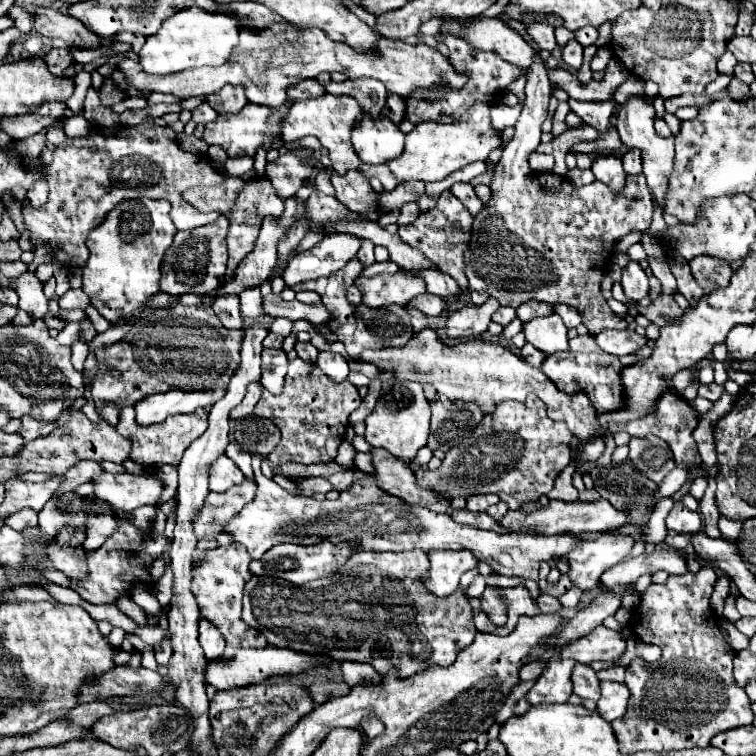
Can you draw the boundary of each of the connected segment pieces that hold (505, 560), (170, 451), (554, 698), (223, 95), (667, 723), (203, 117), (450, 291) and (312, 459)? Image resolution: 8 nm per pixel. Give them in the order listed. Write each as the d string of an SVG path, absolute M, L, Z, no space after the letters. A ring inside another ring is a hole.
M252 456L252 468L257 483L255 499L247 503L233 519L229 519L223 525L223 531L229 533L233 541L241 543L251 555L251 559L259 559L265 551L281 543L313 545L323 539L335 545L349 541L353 547L357 547L357 551L467 549L499 575L517 575L523 579L537 581L541 561L551 561L553 555L557 557L565 555L571 549L571 545L579 543L567 533L551 535L551 537L545 537L545 535L531 537L521 533L499 535L499 533L475 529L469 525L459 525L445 513L435 513L423 507L411 507L405 501L399 501L397 497L379 491L373 475L367 475L365 479L355 481L347 491L341 493L337 501L329 501L329 499L317 501L303 495L289 495L289 491L285 491L275 481L265 477L261 473L260 456ZM355 499L357 499L357 505L349 505L349 501L355 503Z
M123 407L123 413L119 415L117 423L117 433L133 441L133 461L143 465L143 467L163 467L163 465L173 465L177 467L187 445L201 437L207 431L207 413L205 409L197 409L195 413L187 415L173 415L167 417L163 423L155 425L139 425L135 421L135 411L133 407Z
M555 659L547 669L541 673L541 677L535 681L531 691L525 695L525 699L535 707L543 703L567 703L567 699L573 693L571 685L571 669L575 661L561 661Z
M227 84L219 92L210 94L206 102L218 113L235 114L245 106L248 100L243 87Z
M703 565L701 571L695 575L669 575L669 579L663 585L651 583L641 595L641 603L637 605L631 617L631 629L639 641L659 645L663 649L663 655L655 663L647 663L637 657L625 667L625 673L633 675L633 703L629 703L629 709L621 719L611 723L621 753L663 753L673 749L689 749L695 745L707 747L717 733L753 723L751 701L747 693L741 687L737 687L733 677L735 651L719 631L717 615L709 607L709 597L713 593L715 581L717 571L711 565Z
M201 103L197 109L193 109L191 111L193 113L193 121L195 123L209 123L209 121L213 121L215 117L217 117L217 113L207 105L207 103Z
M427 269L427 271L413 271L413 273L419 275L419 277L425 277L427 289L429 289L427 293L433 293L433 295L443 297L443 299L459 299L463 295L459 285L451 277L441 273L441 271Z
M293 359L289 363L289 373L287 373L287 381L285 381L285 389L279 397L267 393L263 389L263 395L255 407L255 415L261 415L261 417L267 417L271 419L279 429L281 429L281 441L279 445L267 455L267 459L273 463L273 465L281 465L281 463L287 463L287 461L293 461L293 463L303 463L303 465L311 465L311 463L329 463L335 459L335 453L337 453L337 447L339 447L339 441L343 441L345 437L345 431L347 431L347 419L351 415L351 411L355 411L359 407L359 393L357 393L357 387L351 385L349 381L341 381L341 383L335 383L331 381L315 363L307 363L303 359Z

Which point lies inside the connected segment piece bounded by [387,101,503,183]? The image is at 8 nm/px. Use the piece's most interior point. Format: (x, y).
(433, 150)

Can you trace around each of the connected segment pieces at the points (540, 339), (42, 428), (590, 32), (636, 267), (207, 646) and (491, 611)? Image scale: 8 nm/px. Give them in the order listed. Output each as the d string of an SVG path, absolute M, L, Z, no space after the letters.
M555 313L551 317L539 317L523 323L523 333L527 343L547 355L567 349L567 327Z
M23 417L21 419L21 427L19 427L19 435L25 439L25 441L31 441L31 439L37 439L37 437L43 437L47 435L49 431L55 429L55 423L43 423L43 421L35 421L31 417Z
M581 27L575 31L575 39L583 45L583 47L589 47L595 43L597 39L597 29L595 27Z
M629 261L625 267L623 267L623 277L621 277L621 287L625 291L625 295L629 299L643 299L647 297L649 293L649 279L645 275L645 271L641 269L639 263L635 261Z
M203 619L199 625L199 643L205 649L207 659L221 657L225 651L225 637L219 633L219 629L215 629L209 621L203 621Z
M487 587L481 597L481 611L489 617L493 625L503 625L507 621L507 605L495 587Z

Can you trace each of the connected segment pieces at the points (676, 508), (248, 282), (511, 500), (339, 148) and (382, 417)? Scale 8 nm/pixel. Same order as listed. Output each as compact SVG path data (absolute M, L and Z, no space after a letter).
M675 503L667 515L667 529L673 533L697 533L701 531L701 515L689 511L683 503Z
M285 199L283 217L279 217L279 221L271 221L271 217L263 221L261 235L255 249L243 259L243 265L239 265L239 273L235 273L235 277L227 281L219 289L219 293L241 293L267 279L269 271L277 261L277 241L283 233L287 233L287 225L295 221L293 215L295 215L295 201Z
M529 395L525 403L519 401L503 401L497 403L493 413L485 413L477 429L463 445L451 447L445 453L441 467L435 471L419 471L417 487L439 493L441 497L471 497L471 495L487 495L495 493L509 505L509 509L517 509L527 501L537 501L541 495L547 495L553 489L555 477L569 465L571 461L571 431L565 423L555 423L547 417L547 407L537 395Z
M325 93L323 97L317 97L317 99L307 99L307 101L295 101L289 109L289 115L283 119L283 133L281 133L281 139L285 143L291 143L291 141L297 141L305 135L313 135L321 141L321 145L327 149L329 153L329 159L331 159L331 169L337 173L337 175L345 175L347 171L351 169L359 169L361 161L353 149L353 143L351 143L351 131L353 127L357 125L357 121L361 119L361 107L359 103L353 99L353 97L347 97L347 95L331 95L331 93Z
M403 381L393 385L389 391L383 391L383 395L379 397L373 413L365 419L367 423L365 439L369 445L389 451L393 457L401 459L403 463L411 463L417 451L427 445L429 421L431 421L431 409L423 395L421 383Z

